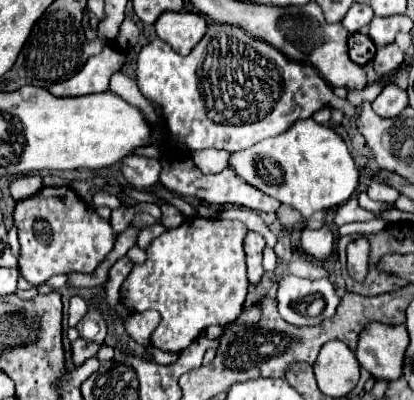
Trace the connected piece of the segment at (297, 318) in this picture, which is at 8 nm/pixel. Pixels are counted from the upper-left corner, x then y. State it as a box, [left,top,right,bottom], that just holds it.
[276,273,340,327]

